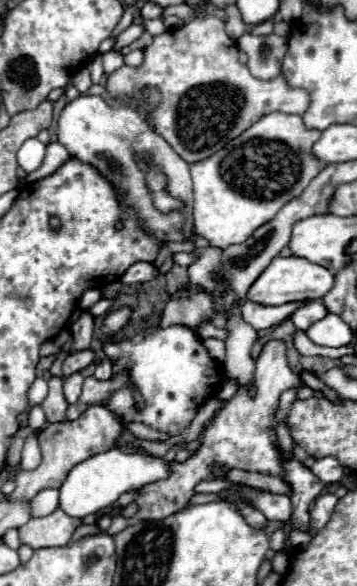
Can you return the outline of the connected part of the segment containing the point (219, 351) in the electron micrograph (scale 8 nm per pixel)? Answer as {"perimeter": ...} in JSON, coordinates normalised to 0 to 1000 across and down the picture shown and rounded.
{"perimeter":[[[571,578],[566,582],[571,585],[571,592],[583,596],[583,602],[594,606],[594,613],[605,613],[605,616],[627,616],[627,606],[633,606],[633,592],[627,592],[627,582],[616,582],[616,578]]]}

